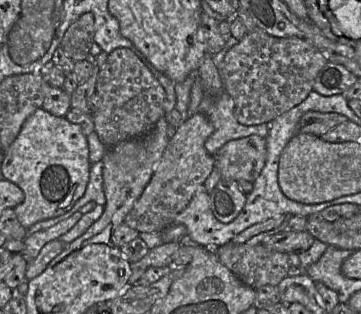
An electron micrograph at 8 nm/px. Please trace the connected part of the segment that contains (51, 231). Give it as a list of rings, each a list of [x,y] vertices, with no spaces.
[[[89,202],[79,211],[73,213],[69,218],[63,220],[48,229],[28,233],[24,239],[23,255],[29,262],[35,259],[45,244],[59,239],[63,234],[71,230],[81,217],[90,212],[96,206],[95,202]]]

